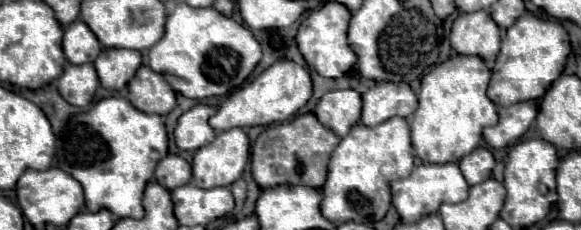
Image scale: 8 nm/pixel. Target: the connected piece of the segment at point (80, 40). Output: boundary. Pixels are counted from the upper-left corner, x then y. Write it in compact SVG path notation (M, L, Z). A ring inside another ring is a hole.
M82 20L66 26L64 38L62 38L62 48L64 48L68 62L72 62L72 64L94 62L94 58L102 50L98 38L92 34L92 30Z

